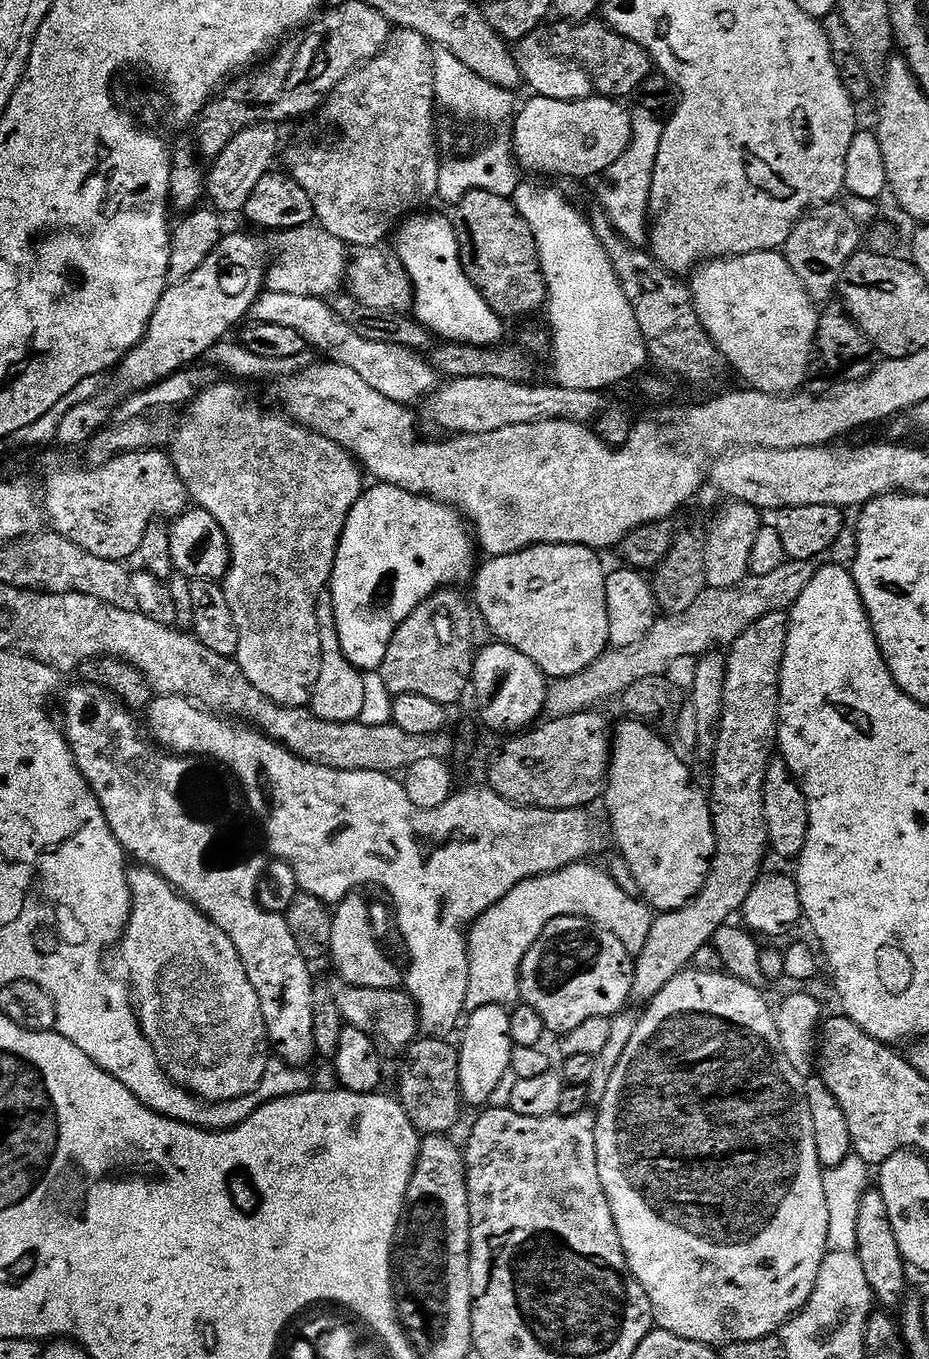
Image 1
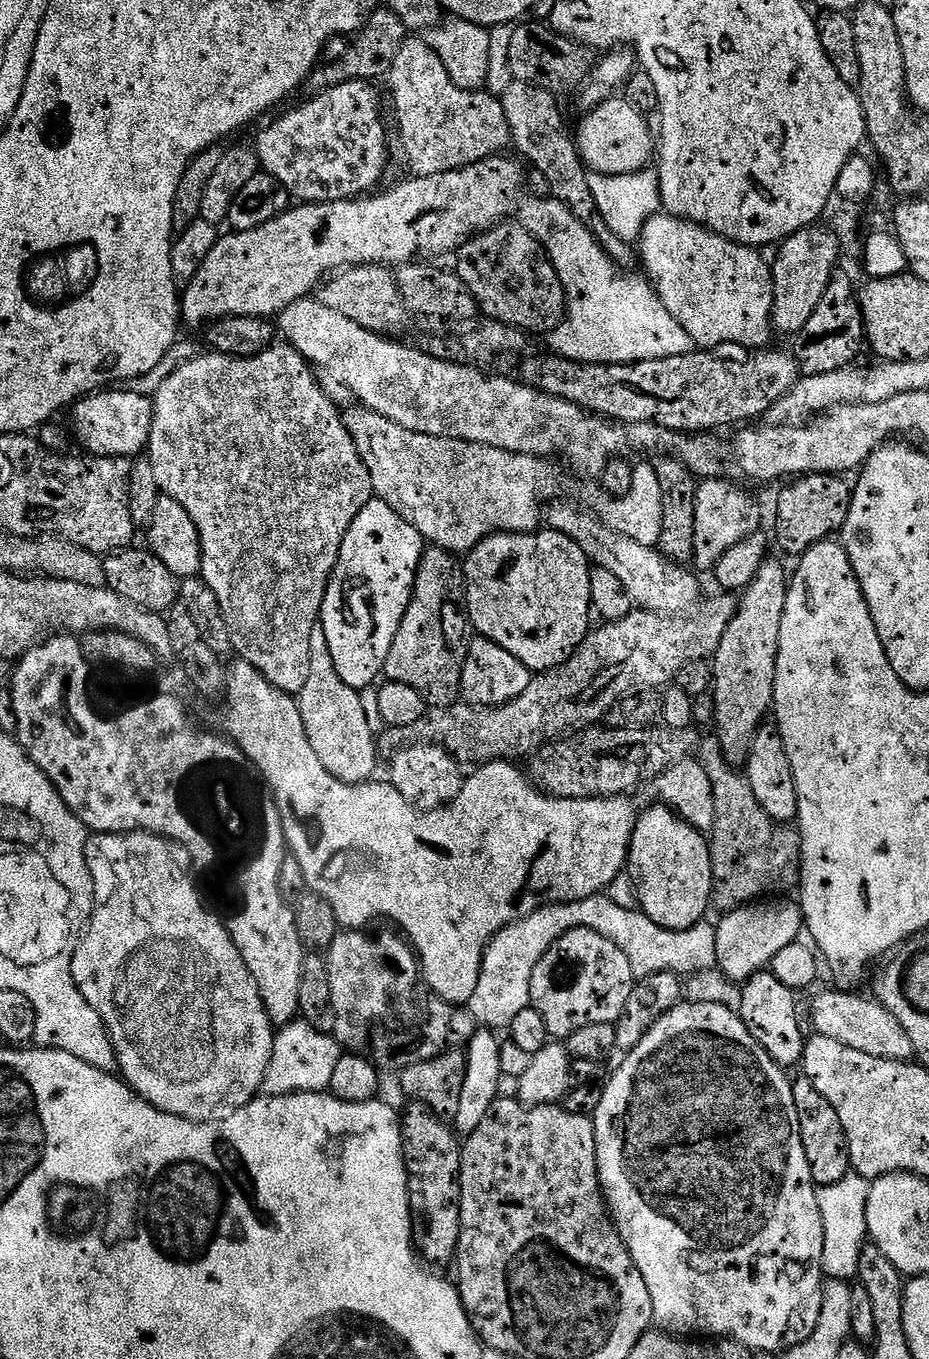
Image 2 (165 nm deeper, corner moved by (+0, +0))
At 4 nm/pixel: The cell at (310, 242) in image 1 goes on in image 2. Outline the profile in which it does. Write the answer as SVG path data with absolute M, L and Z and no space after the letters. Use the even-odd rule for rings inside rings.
M379 264L348 266L329 275L319 285L318 299L330 306L330 310L338 310L340 314L346 314L346 318L358 322L358 326L389 338L399 337L399 332L407 326L408 318L410 319L409 305L400 292L395 275Z

